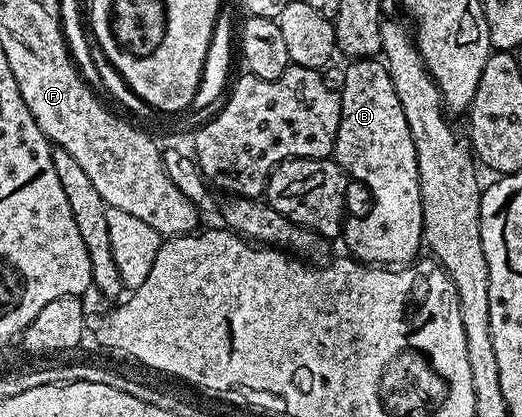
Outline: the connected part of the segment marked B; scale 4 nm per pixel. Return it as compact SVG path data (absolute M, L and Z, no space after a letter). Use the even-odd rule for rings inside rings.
M355 59L348 65L351 66L343 73L343 89L339 93L341 123L333 159L352 182L363 181L371 192L371 210L364 217L348 216L344 220L341 242L350 256L365 265L410 265L420 256L423 245L421 187L413 135L382 60Z

